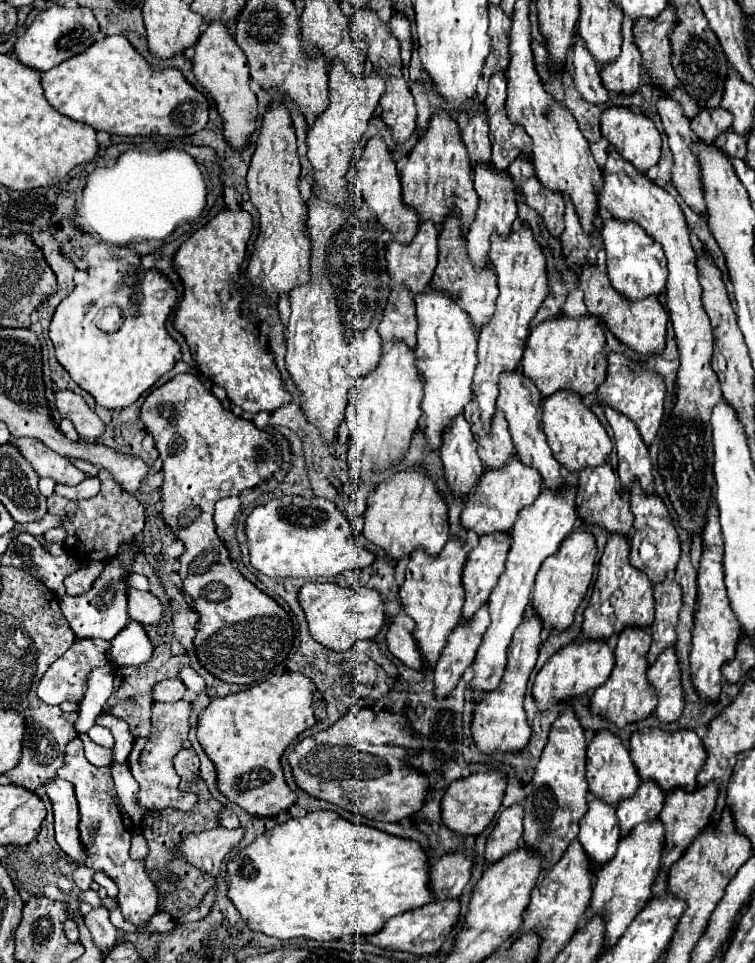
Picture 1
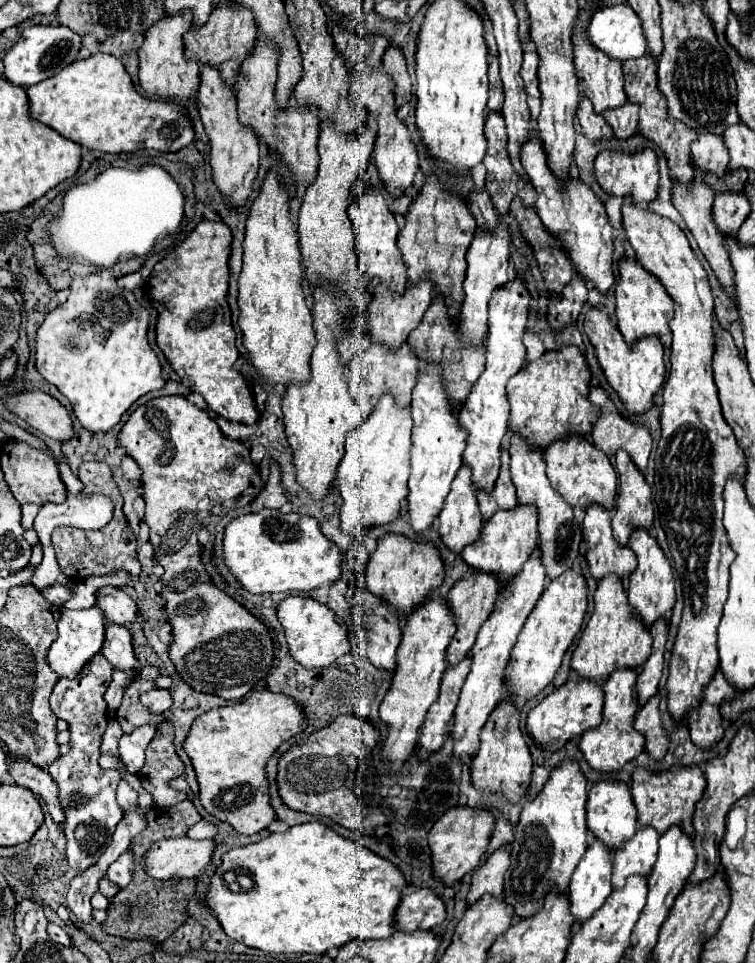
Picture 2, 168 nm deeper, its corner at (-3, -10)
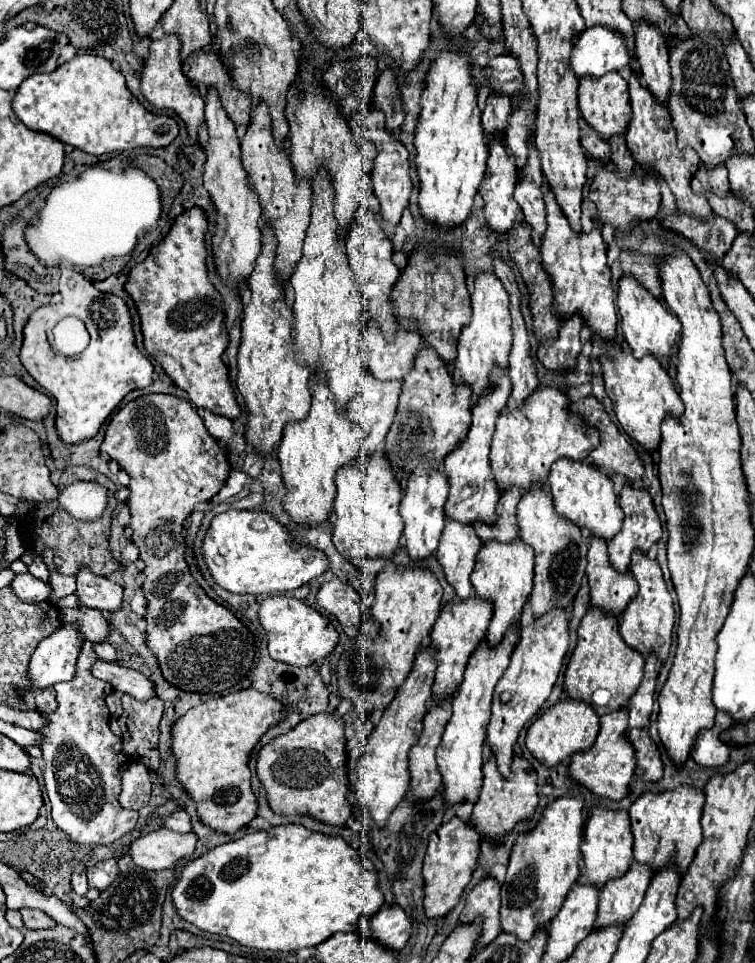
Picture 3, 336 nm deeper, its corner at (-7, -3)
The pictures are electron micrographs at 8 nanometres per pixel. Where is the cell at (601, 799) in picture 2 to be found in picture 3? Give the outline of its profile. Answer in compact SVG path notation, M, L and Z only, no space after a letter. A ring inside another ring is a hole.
M596 808L588 814L588 822L584 828L584 838L580 844L584 868L578 876L578 884L604 888L608 880L624 876L630 868L632 860L632 832L630 832L630 818L628 812L612 812L608 808Z

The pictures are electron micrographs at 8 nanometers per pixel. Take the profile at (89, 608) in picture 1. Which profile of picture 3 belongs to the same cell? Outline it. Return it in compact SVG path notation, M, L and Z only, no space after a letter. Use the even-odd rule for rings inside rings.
M64 624L52 636L42 640L28 662L28 686L18 686L16 694L24 694L26 690L44 690L58 682L66 682L74 678L76 656L82 648L80 632Z

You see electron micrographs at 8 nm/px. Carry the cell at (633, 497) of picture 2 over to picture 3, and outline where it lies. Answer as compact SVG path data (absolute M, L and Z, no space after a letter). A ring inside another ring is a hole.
M624 486L620 500L618 500L620 508L624 510L624 524L620 534L616 534L610 542L608 542L608 560L612 562L612 568L616 568L618 572L628 572L628 564L630 564L630 556L634 550L640 550L642 554L648 554L648 550L660 540L662 536L662 526L658 520L658 514L654 510L652 498L648 492L644 490L636 490L632 486Z

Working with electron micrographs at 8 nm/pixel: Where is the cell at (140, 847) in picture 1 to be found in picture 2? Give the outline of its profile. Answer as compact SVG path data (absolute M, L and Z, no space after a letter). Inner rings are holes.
M126 851L108 867L108 879L120 887L126 887L134 875L134 853Z

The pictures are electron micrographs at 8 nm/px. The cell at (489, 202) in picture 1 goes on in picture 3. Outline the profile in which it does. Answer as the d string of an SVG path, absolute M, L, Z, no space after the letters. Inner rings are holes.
M480 274L474 282L472 320L458 336L458 358L452 370L452 378L456 378L456 384L470 386L472 398L478 400L480 396L486 396L494 386L494 380L490 378L494 366L508 368L510 350L512 350L512 318L508 294L498 276Z

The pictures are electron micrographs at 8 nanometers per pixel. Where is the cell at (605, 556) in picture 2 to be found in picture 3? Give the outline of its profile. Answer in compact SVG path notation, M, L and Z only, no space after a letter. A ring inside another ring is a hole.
M592 536L588 548L588 586L590 586L590 608L600 608L606 614L622 616L624 608L636 596L636 580L630 572L616 572L606 554L606 542Z

